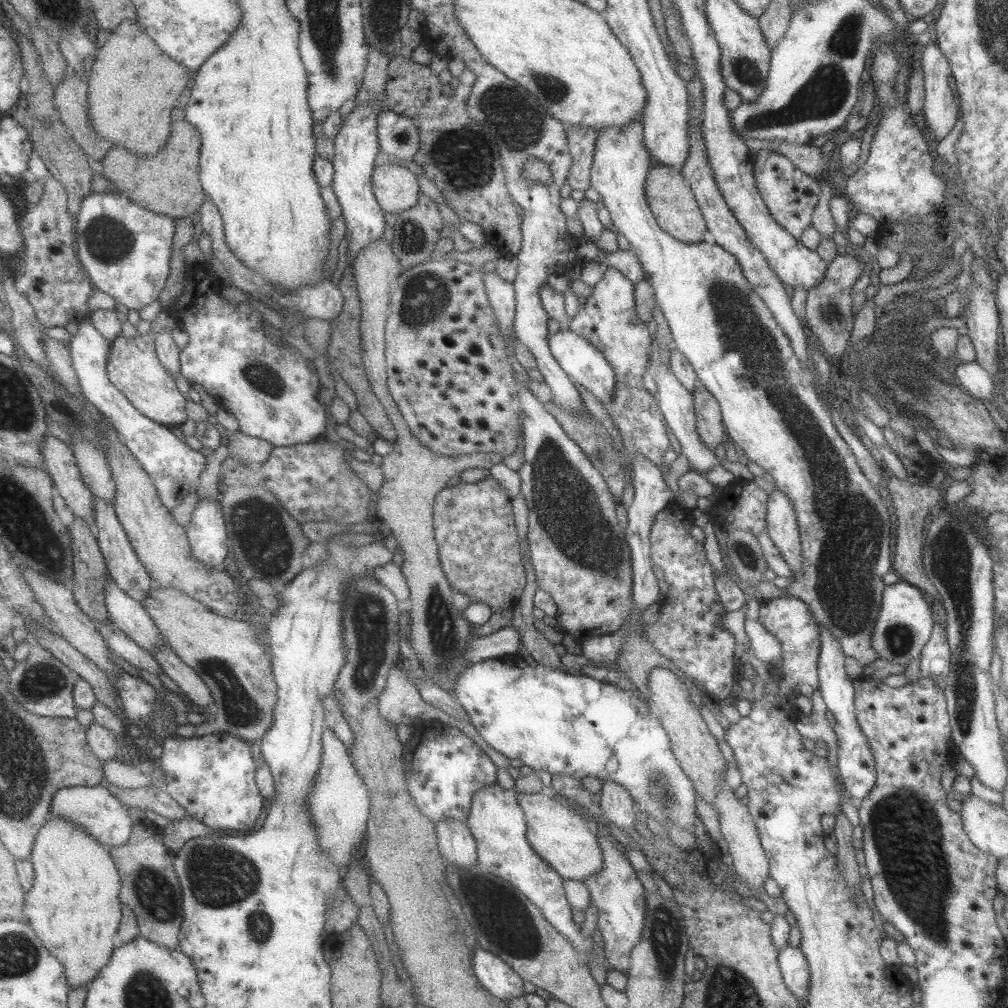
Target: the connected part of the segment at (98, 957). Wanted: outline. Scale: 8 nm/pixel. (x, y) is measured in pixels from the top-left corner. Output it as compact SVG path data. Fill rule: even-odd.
M51 818L40 830L31 860L36 870L33 888L26 893L25 914L33 930L37 932L43 944L66 968L68 983L72 989L92 983L113 952L113 936L117 932L119 920L122 920L122 907L119 899L120 875L116 863L108 848L101 845L80 824L73 824L64 818Z

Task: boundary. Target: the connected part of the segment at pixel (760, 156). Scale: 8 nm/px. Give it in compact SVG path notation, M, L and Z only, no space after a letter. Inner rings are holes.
M758 150L752 154L753 176L757 191L770 217L795 239L811 225L811 217L817 199L819 199L819 183L816 178L800 172L787 158L773 151Z

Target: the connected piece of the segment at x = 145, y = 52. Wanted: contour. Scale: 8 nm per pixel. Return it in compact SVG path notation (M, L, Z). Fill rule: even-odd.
M123 20L99 48L89 76L89 112L92 129L103 140L122 146L135 157L153 157L166 143L171 130L171 109L183 92L189 71L167 58L145 36L139 24Z

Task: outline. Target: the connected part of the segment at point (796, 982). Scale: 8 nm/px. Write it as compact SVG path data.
M788 944L777 948L777 952L778 965L786 987L797 1000L806 998L810 972L803 952L799 947L791 947Z

